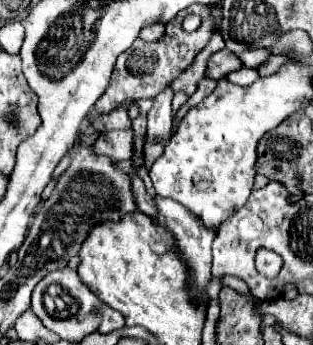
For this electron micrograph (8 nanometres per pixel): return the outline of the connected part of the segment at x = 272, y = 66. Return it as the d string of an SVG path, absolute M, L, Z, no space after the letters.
M273 54L273 58L265 64L265 66L259 66L259 74L261 76L271 76L275 74L283 64L287 64L289 58L287 56L281 56L281 54Z

